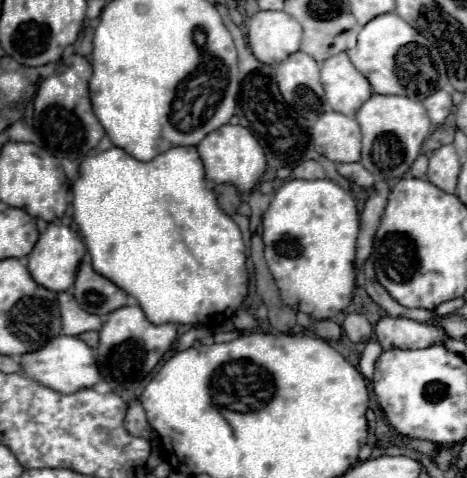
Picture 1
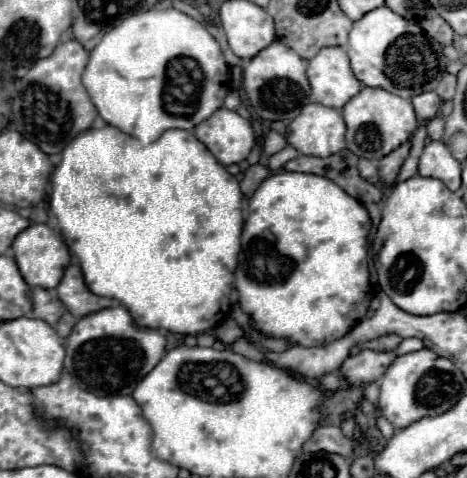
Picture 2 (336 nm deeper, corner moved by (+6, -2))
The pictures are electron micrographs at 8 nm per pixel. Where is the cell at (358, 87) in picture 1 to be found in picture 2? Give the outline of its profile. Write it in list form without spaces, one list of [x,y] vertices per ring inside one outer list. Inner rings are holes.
[[[348,41],[340,47],[322,48],[308,62],[306,74],[312,86],[312,102],[340,110],[350,98],[354,98],[362,90],[362,84],[354,78],[346,57]]]

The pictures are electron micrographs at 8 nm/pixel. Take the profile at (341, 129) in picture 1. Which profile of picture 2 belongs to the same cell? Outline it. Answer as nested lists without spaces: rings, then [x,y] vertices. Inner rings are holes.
[[[306,104],[302,114],[290,122],[286,140],[306,156],[332,156],[346,148],[346,124],[340,110],[330,110],[322,104]]]

